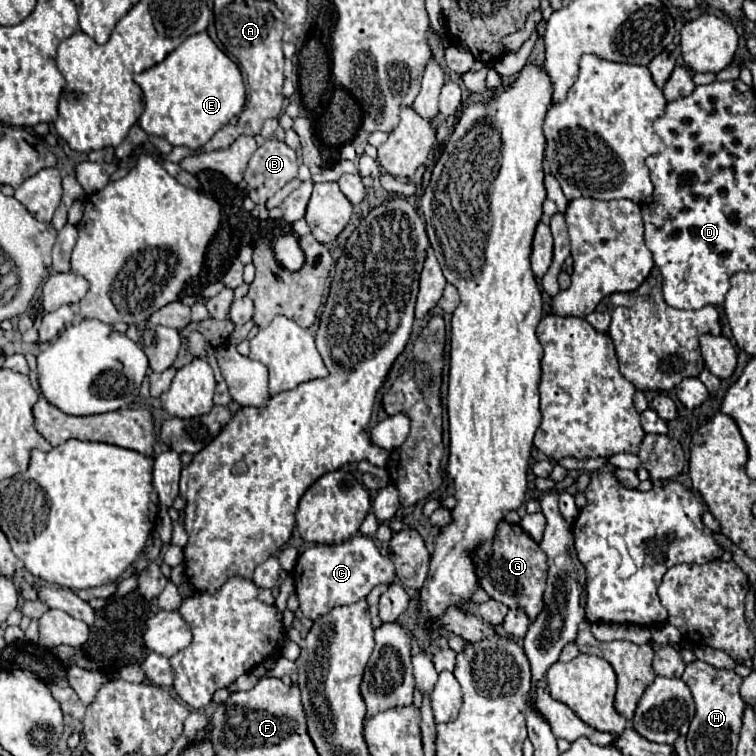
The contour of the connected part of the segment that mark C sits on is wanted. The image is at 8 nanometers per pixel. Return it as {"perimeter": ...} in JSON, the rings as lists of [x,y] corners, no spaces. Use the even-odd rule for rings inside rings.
{"perimeter":[[[354,535],[338,545],[308,547],[298,559],[300,561],[296,561],[292,579],[300,601],[300,611],[308,619],[326,615],[338,605],[348,605],[366,599],[376,585],[394,581],[394,565],[388,557],[380,555],[380,549],[376,547],[374,539],[366,535]]]}

